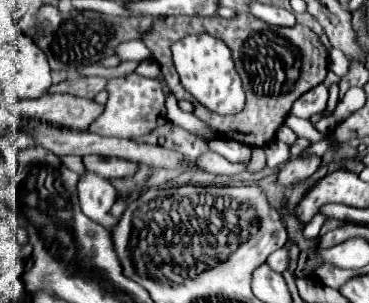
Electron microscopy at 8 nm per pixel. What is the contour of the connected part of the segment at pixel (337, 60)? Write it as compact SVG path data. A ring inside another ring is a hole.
M331 50L329 52L329 70L335 72L337 76L345 76L349 70L349 60L341 50Z

